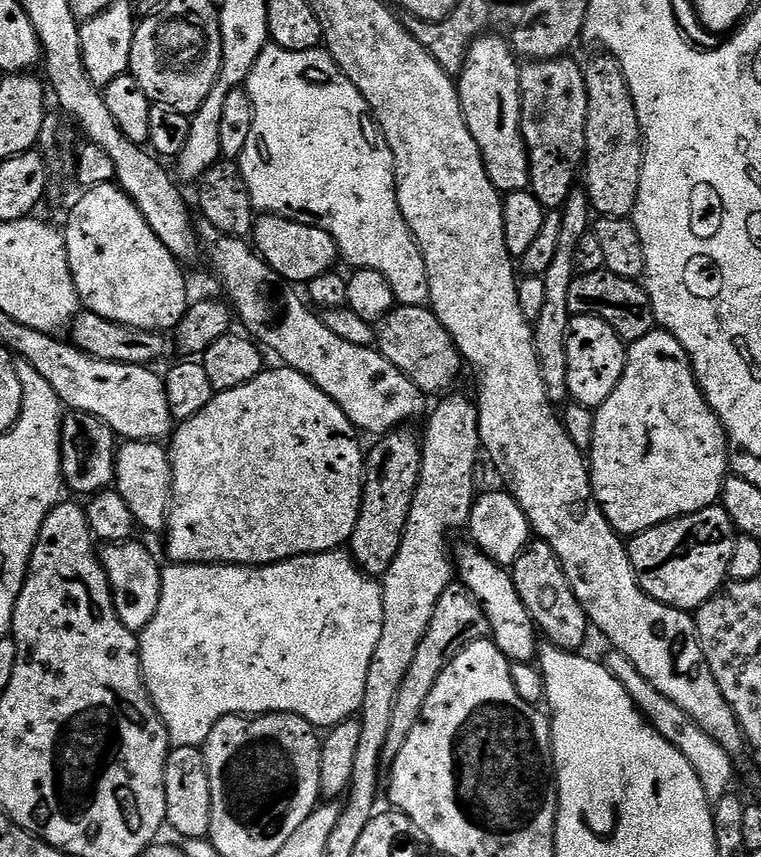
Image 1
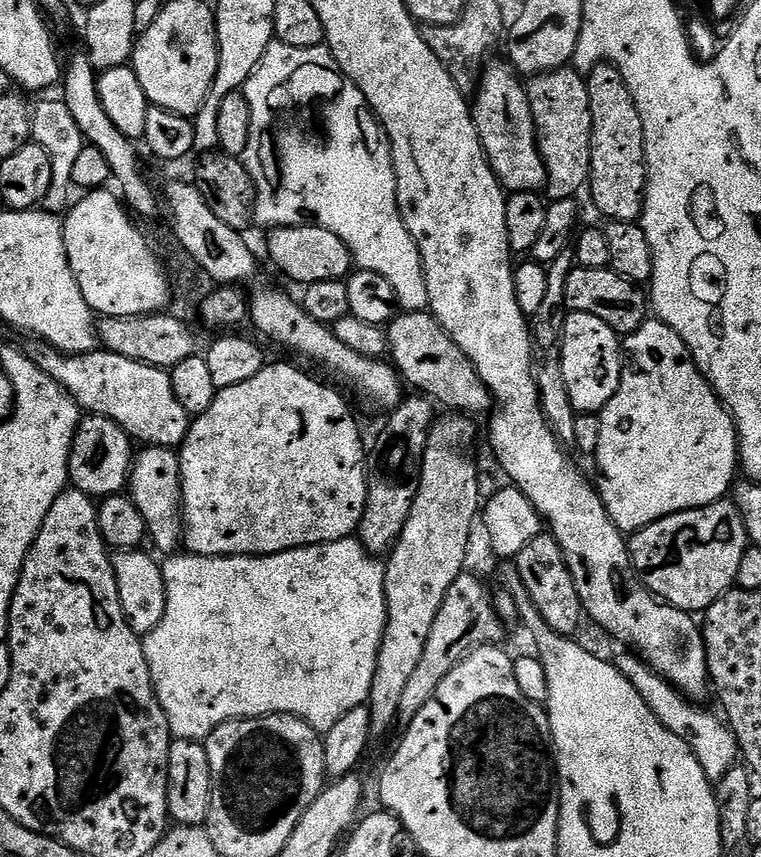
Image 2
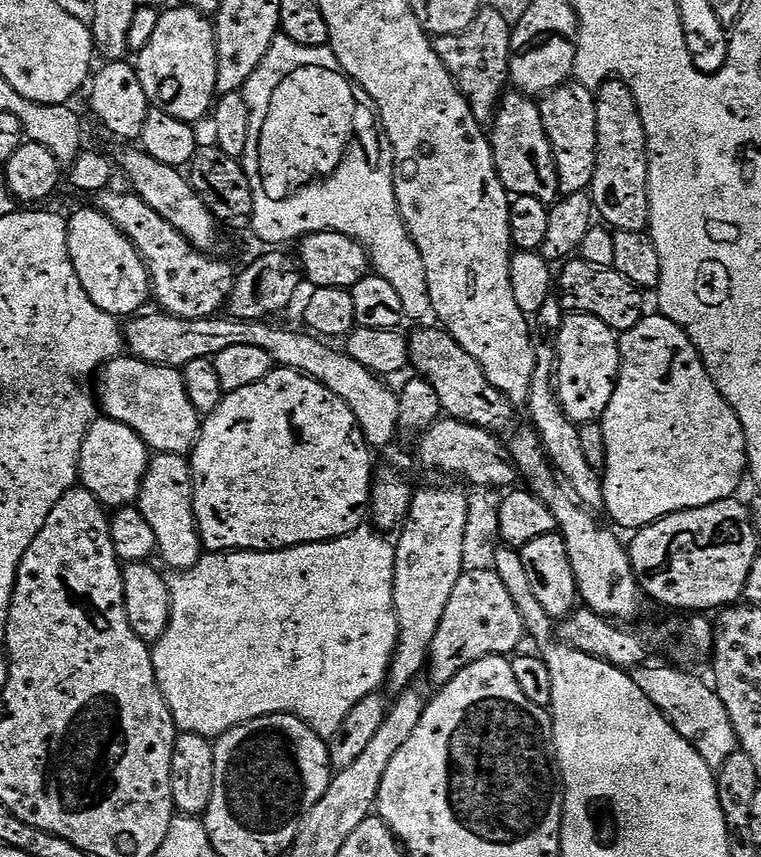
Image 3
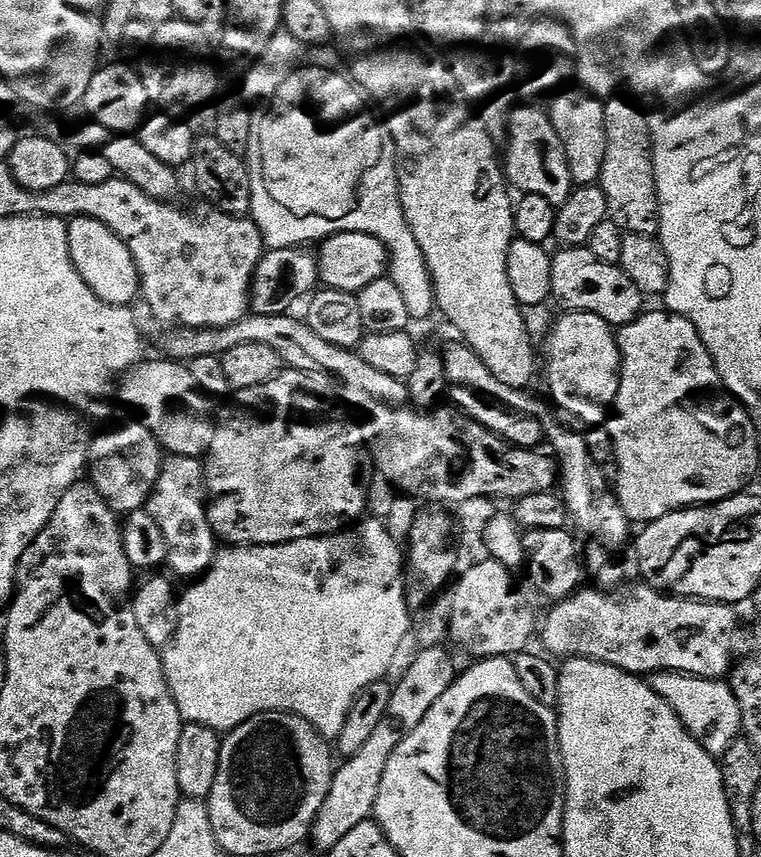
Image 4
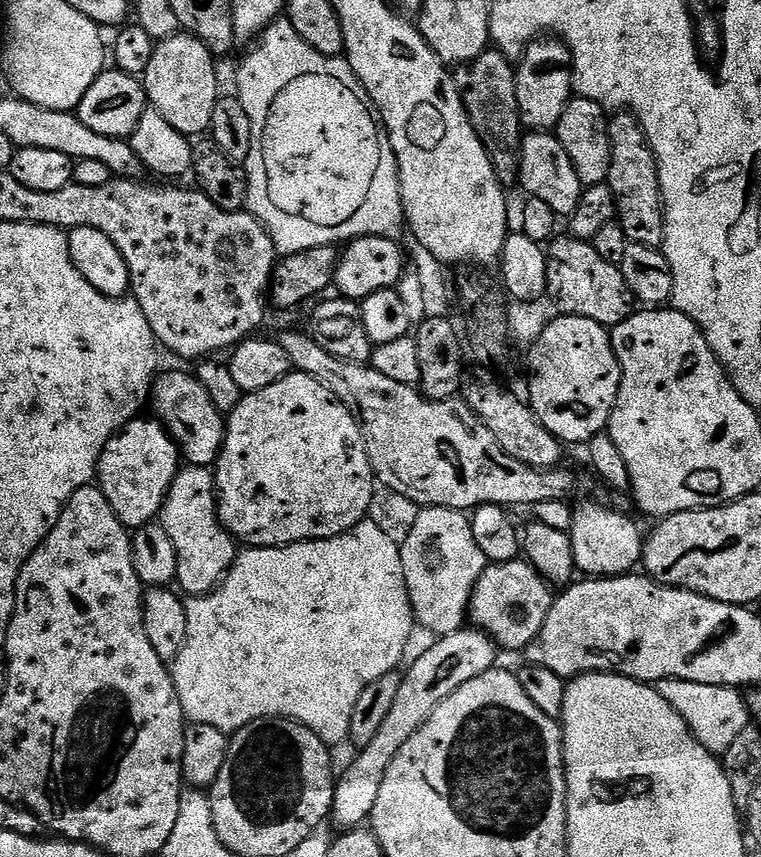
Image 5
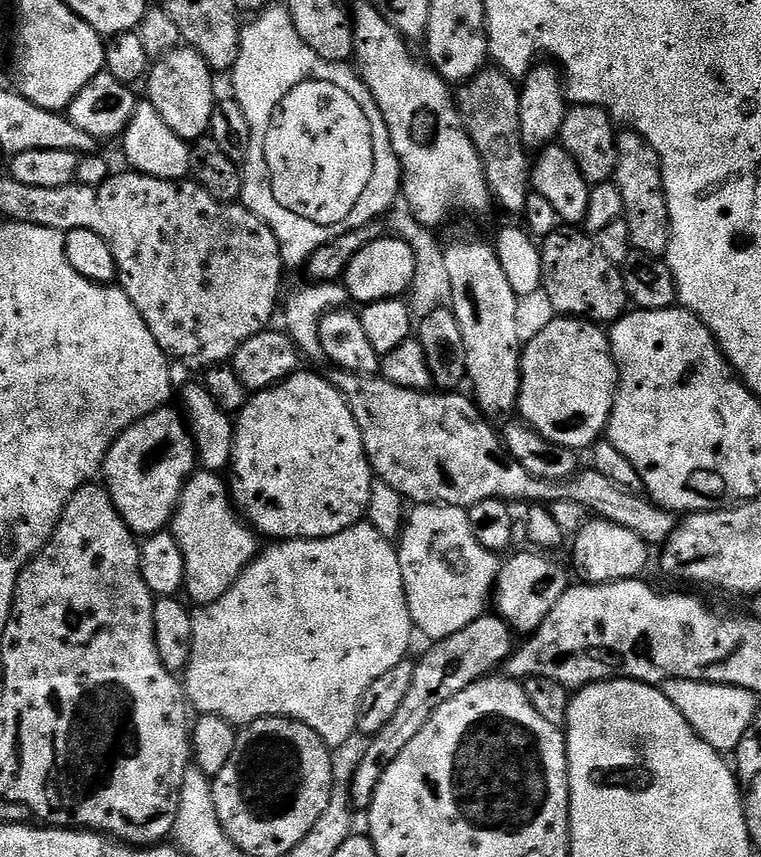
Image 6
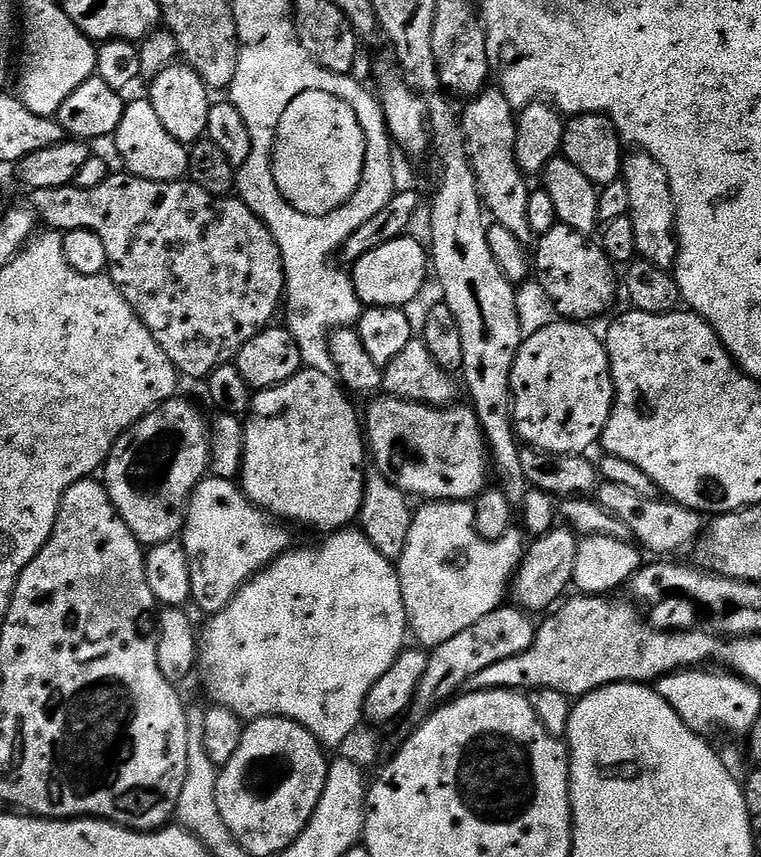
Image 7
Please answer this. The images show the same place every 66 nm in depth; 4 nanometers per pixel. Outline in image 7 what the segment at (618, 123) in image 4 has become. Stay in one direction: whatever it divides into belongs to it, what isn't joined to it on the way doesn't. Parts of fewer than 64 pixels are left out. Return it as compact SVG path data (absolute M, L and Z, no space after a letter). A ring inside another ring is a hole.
M632 150L624 157L622 179L626 182L626 191L630 193L630 210L627 215L634 226L637 257L654 262L654 266L659 268L675 269L680 244L676 240L676 207L666 170L658 166L649 152Z

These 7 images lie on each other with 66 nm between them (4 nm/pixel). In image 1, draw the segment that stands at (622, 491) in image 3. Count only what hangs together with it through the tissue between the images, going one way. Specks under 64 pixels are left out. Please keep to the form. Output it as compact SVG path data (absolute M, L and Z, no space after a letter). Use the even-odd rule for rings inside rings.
M653 330L627 345L622 378L618 382L618 386L614 386L614 394L610 394L610 398L606 398L606 402L602 402L600 407L595 409L595 413L594 442L590 449L592 496L598 502L601 510L604 511L604 517L608 519L610 526L620 533L621 537L637 536L639 532L650 530L664 520L673 520L679 516L693 516L694 513L701 512L704 508L713 507L721 499L724 480L730 472L728 435L724 433L722 422L714 414L714 410L706 402L702 390L696 384L696 375L692 372L692 363L686 350L682 350L682 346L669 332Z

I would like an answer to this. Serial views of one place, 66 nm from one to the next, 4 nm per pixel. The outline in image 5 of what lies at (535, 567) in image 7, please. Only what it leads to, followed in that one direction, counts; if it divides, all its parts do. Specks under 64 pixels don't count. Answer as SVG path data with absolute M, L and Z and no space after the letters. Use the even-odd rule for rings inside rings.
M523 558L501 564L489 563L473 587L467 619L493 640L497 649L523 653L538 638L546 614L554 599L553 585L536 572L534 565Z

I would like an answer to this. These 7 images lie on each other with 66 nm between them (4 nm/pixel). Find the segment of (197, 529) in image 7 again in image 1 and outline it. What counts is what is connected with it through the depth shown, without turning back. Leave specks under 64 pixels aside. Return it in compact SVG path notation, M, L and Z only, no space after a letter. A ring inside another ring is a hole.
M130 440L119 445L116 453L115 491L126 498L130 514L134 514L137 525L148 532L163 533L168 527L168 507L172 505L172 467L168 461L168 450L163 443L150 440Z

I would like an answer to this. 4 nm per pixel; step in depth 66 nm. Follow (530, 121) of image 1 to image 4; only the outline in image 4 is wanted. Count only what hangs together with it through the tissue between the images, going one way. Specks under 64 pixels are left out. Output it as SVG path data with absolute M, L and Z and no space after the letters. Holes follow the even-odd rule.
M564 90L553 96L546 111L566 150L566 162L570 168L573 185L594 184L600 179L602 162L606 154L605 101L583 90L568 91Z

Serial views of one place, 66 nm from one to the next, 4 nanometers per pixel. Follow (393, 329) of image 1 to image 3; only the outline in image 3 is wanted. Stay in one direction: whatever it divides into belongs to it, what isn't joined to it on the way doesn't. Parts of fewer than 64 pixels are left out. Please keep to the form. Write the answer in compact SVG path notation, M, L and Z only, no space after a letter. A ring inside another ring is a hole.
M428 326L417 327L420 329L414 334L411 333L408 341L408 355L411 367L413 369L416 367L420 371L417 373L434 386L434 394L438 394L441 413L445 417L461 420L463 424L472 424L476 428L497 430L496 428L510 427L514 406L498 389L490 386L490 378L486 378L482 366L478 366L478 362L474 362L474 358L470 358L470 354L466 354L466 350L462 350L462 346L458 346L458 342L454 342L454 338L449 332L444 331L439 326L433 326L433 328L424 327Z

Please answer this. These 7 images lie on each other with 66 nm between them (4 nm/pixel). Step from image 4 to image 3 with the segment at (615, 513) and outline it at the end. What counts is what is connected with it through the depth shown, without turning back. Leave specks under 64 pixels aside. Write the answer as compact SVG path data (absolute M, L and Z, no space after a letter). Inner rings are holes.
M556 294L546 298L542 310L536 312L534 317L535 335L532 337L536 369L530 382L526 411L532 418L531 425L534 427L536 435L540 437L540 445L544 448L544 453L547 454L552 467L562 477L563 483L585 508L600 510L604 507L604 482L601 473L594 466L590 466L590 462L586 462L582 450L580 429L566 414L556 387L556 339L562 330L565 315L564 308L560 305L560 297Z

